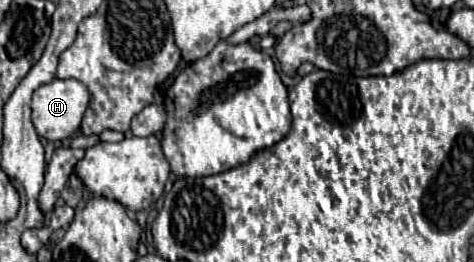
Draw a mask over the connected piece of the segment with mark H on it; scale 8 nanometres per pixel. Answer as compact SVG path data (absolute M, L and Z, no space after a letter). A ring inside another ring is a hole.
M53 79L47 85L41 85L33 91L31 109L33 109L33 125L37 133L49 141L61 141L71 137L83 119L83 113L89 105L89 91L77 79Z

